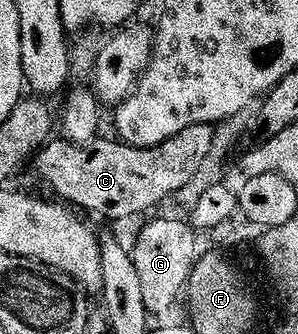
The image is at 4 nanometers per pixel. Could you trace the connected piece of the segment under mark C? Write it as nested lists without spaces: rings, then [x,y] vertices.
[[[199,124],[182,130],[182,134],[174,134],[166,142],[153,148],[131,148],[119,139],[104,140],[97,138],[90,144],[71,144],[63,138],[53,138],[36,153],[36,176],[65,205],[73,209],[85,208],[96,216],[105,216],[108,220],[128,220],[131,216],[140,216],[151,208],[159,206],[163,200],[175,197],[183,190],[207,160],[211,150],[213,125]]]

